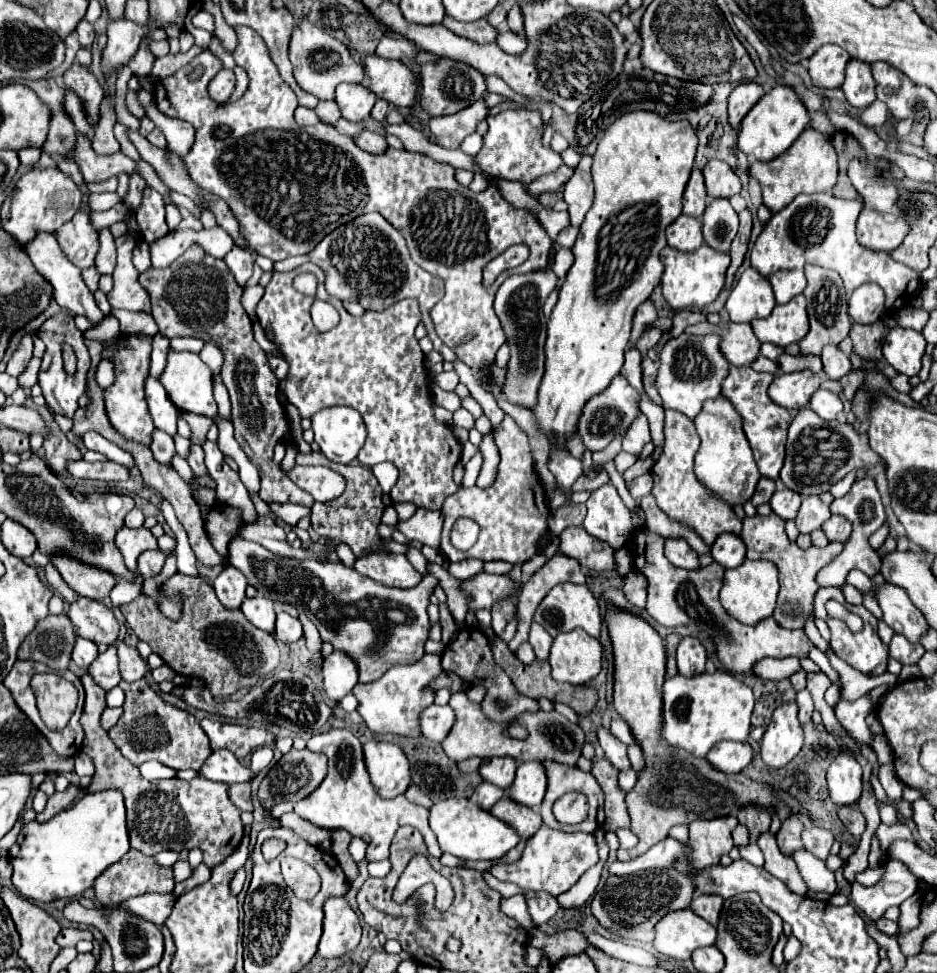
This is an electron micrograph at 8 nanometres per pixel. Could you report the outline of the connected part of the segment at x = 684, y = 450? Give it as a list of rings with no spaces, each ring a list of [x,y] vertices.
[[[665,410],[665,450],[651,468],[651,476],[655,480],[653,496],[657,498],[659,508],[673,520],[687,528],[691,528],[695,534],[703,538],[707,546],[711,546],[721,532],[741,532],[741,520],[735,516],[733,508],[727,506],[727,502],[719,502],[719,498],[711,498],[707,490],[703,490],[703,484],[695,478],[693,472],[693,456],[699,448],[699,436],[695,432],[693,422],[679,414],[677,410]]]

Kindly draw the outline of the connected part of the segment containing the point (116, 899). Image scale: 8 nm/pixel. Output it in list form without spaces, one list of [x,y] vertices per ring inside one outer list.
[[[131,848],[119,862],[115,862],[113,866],[109,866],[99,878],[95,878],[93,882],[93,892],[95,898],[101,902],[101,906],[117,906],[119,902],[133,898],[133,896],[141,896],[147,892],[171,892],[175,886],[173,882],[173,872],[171,868],[161,868],[155,864],[155,860],[151,856],[143,856],[139,854],[139,850]]]

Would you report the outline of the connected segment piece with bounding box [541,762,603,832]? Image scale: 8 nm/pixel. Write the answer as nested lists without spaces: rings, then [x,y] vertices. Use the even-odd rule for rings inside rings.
[[[543,762],[545,770],[547,770],[547,800],[543,800],[543,806],[541,806],[541,816],[543,816],[543,822],[551,828],[557,828],[557,830],[567,830],[567,832],[573,832],[573,830],[583,830],[583,832],[595,832],[599,828],[599,822],[597,818],[601,818],[601,812],[603,812],[603,790],[599,790],[599,784],[595,782],[593,774],[589,772],[583,772],[579,768],[569,768],[569,766],[563,766],[559,762]],[[579,790],[581,794],[587,796],[589,800],[589,814],[587,818],[581,822],[581,824],[561,824],[553,818],[551,814],[551,804],[561,798],[563,794],[567,792],[575,792]]]

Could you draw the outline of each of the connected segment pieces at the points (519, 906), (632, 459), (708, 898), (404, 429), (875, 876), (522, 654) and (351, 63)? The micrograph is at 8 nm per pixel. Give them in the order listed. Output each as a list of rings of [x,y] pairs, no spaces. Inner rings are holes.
[[[517,894],[517,896],[511,896],[511,898],[503,898],[501,900],[501,910],[503,914],[511,916],[513,920],[519,922],[519,926],[523,926],[523,930],[531,932],[535,928],[531,916],[529,916],[529,910],[527,910],[527,902],[523,898],[523,894]]]
[[[621,452],[621,454],[615,456],[615,466],[617,466],[619,474],[623,474],[623,472],[625,472],[629,466],[633,466],[635,462],[637,462],[637,456],[627,454],[627,452]]]
[[[713,894],[695,896],[693,902],[691,902],[691,910],[693,910],[697,916],[701,916],[703,920],[707,920],[709,924],[717,924],[721,906],[723,906],[723,898],[713,896]]]
[[[305,262],[303,266],[297,266],[295,270],[281,274],[275,272],[271,282],[265,288],[265,296],[257,304],[257,318],[261,326],[265,328],[267,336],[277,344],[277,348],[283,352],[285,360],[289,362],[291,370],[287,380],[281,384],[283,394],[291,404],[297,406],[301,412],[301,418],[311,418],[315,412],[327,408],[327,406],[351,406],[355,408],[367,426],[367,440],[359,452],[359,462],[363,466],[375,466],[379,462],[389,460],[399,470],[399,480],[389,492],[393,502],[411,502],[419,508],[427,510],[441,510],[441,504],[447,496],[451,496],[457,490],[457,484],[453,482],[453,468],[461,458],[461,444],[453,436],[451,428],[445,424],[439,424],[433,414],[433,396],[431,396],[431,378],[429,370],[425,366],[425,354],[419,348],[419,342],[415,338],[415,326],[421,322],[417,300],[405,298],[395,302],[393,306],[385,308],[383,312],[365,312],[363,316],[355,318],[351,316],[337,298],[329,296],[323,286],[325,274],[319,270],[319,266]],[[301,272],[313,272],[319,280],[317,284],[317,296],[309,298],[299,294],[293,288],[293,278]],[[313,300],[325,300],[337,308],[341,314],[341,322],[329,330],[319,332],[313,322],[309,308]]]
[[[867,868],[859,874],[855,874],[855,882],[863,884],[863,886],[873,886],[881,876],[883,876],[883,868]]]
[[[525,642],[525,644],[521,644],[519,646],[519,650],[515,652],[515,656],[523,662],[523,664],[531,664],[537,656],[535,656],[535,652],[533,652],[533,648],[531,648],[531,644],[529,642]]]
[[[305,18],[301,22],[297,22],[297,26],[291,34],[289,58],[291,58],[293,68],[295,68],[297,84],[305,92],[311,92],[321,100],[333,100],[337,84],[341,84],[341,82],[363,82],[363,76],[365,76],[363,66],[351,58],[349,50],[345,48],[343,42],[327,36],[323,30],[315,28]]]

